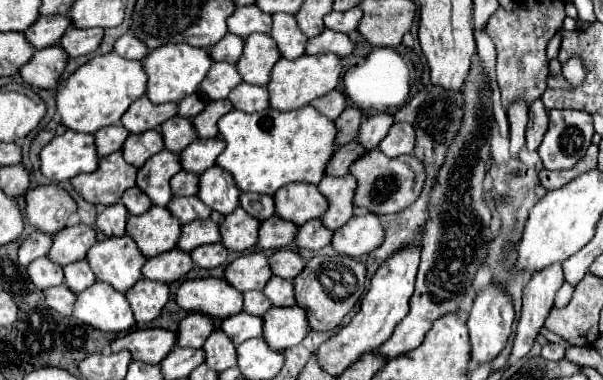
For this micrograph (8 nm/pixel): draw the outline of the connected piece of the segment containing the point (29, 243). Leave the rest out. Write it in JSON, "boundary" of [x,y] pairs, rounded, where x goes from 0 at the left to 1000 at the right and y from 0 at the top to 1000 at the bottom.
{"boundary":[[[58,605],[32,653],[32,695],[48,700],[58,679],[78,674],[85,658],[85,637],[88,637],[88,621]]]}

